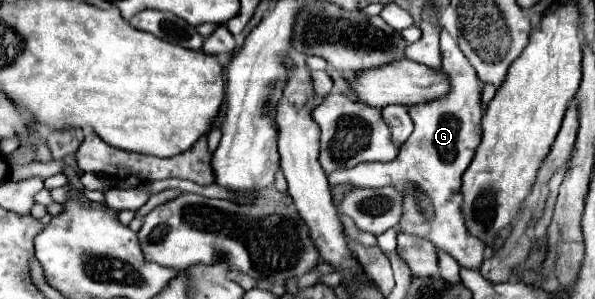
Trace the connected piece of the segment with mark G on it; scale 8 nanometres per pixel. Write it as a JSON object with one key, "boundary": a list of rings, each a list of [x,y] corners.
{"boundary":[[[442,28],[440,32],[440,50],[442,50],[442,70],[450,80],[450,90],[444,96],[434,98],[426,104],[410,106],[414,132],[400,146],[398,156],[390,162],[360,162],[360,166],[354,166],[348,170],[336,170],[328,174],[328,184],[332,186],[332,184],[348,182],[358,188],[394,186],[400,192],[404,192],[406,182],[414,182],[432,198],[436,216],[434,216],[434,222],[424,220],[420,210],[416,210],[414,202],[408,196],[404,196],[406,214],[402,216],[398,224],[400,230],[404,230],[406,234],[428,238],[436,248],[446,250],[450,256],[454,256],[460,266],[480,270],[482,260],[484,260],[482,250],[486,244],[480,238],[468,234],[466,220],[460,210],[462,208],[462,194],[460,194],[462,180],[460,178],[464,170],[468,168],[468,164],[472,162],[474,150],[480,144],[480,136],[482,136],[482,130],[480,130],[480,120],[484,116],[484,106],[480,98],[482,88],[480,88],[476,70],[472,70],[472,64],[458,48],[456,38],[452,38],[446,28]]]}

